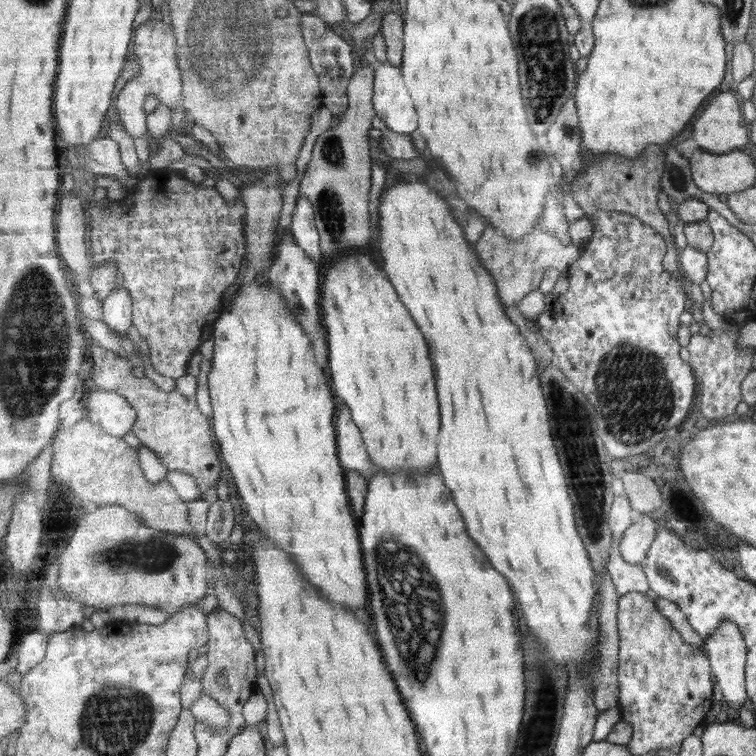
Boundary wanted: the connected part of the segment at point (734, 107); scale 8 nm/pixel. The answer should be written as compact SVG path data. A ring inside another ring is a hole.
M718 92L700 109L691 138L705 152L727 153L748 144L748 127L735 96Z

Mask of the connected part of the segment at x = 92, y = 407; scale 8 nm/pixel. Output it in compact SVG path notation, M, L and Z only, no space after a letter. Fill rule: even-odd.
M99 389L88 392L87 418L96 422L111 436L127 436L137 422L135 407L121 394Z

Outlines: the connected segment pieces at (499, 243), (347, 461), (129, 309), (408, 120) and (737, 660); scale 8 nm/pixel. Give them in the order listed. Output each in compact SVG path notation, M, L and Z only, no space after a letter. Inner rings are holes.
M493 226L487 228L479 244L475 246L479 252L483 266L494 276L498 284L498 293L502 297L503 308L517 305L529 292L538 290L547 269L558 268L562 273L567 273L570 266L577 262L583 254L583 247L563 245L555 236L546 233L542 227L535 227L531 236L525 236L523 240L507 240L497 234Z
M341 406L341 411L336 417L338 432L339 460L343 468L359 471L373 468L373 459L367 454L367 445L363 440L360 428L355 424L352 410Z
M117 286L113 292L103 300L103 320L116 330L117 334L127 337L129 328L134 324L133 320L133 299L131 293L122 286Z
M374 55L367 61L375 69L374 109L387 128L396 133L411 134L419 128L419 113L404 80L402 67L381 63Z
M724 618L704 641L715 684L731 710L739 710L745 702L744 663L746 648L739 629Z

